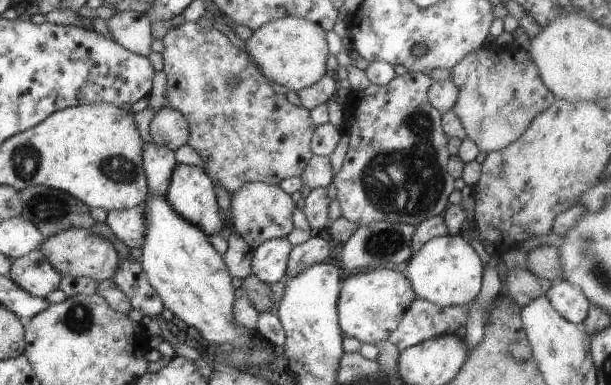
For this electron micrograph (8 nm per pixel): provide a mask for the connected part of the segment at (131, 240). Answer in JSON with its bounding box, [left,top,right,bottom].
[105,204,145,249]

